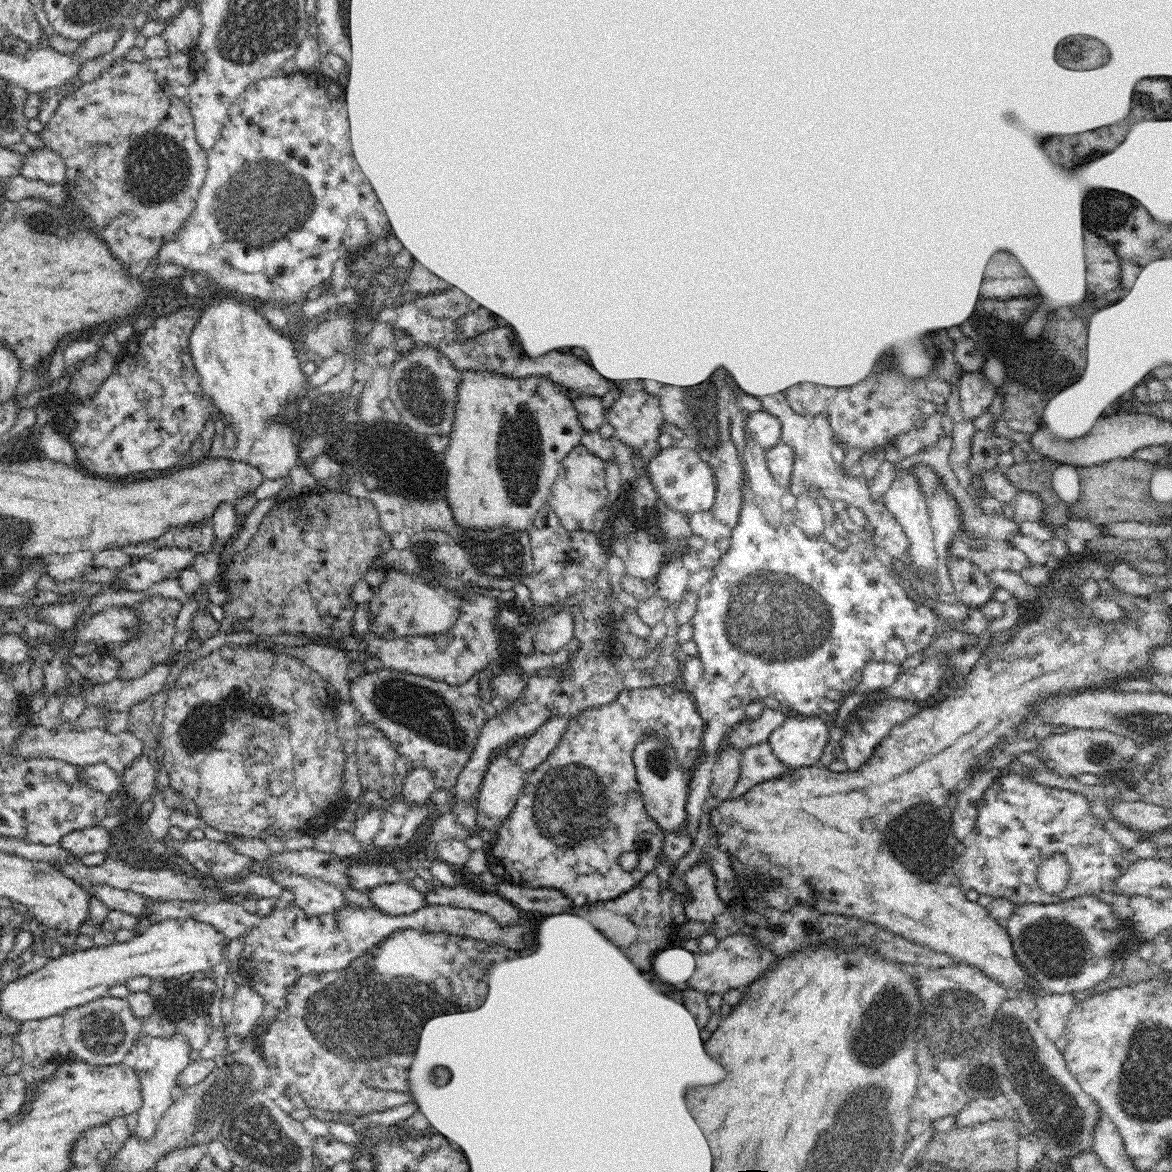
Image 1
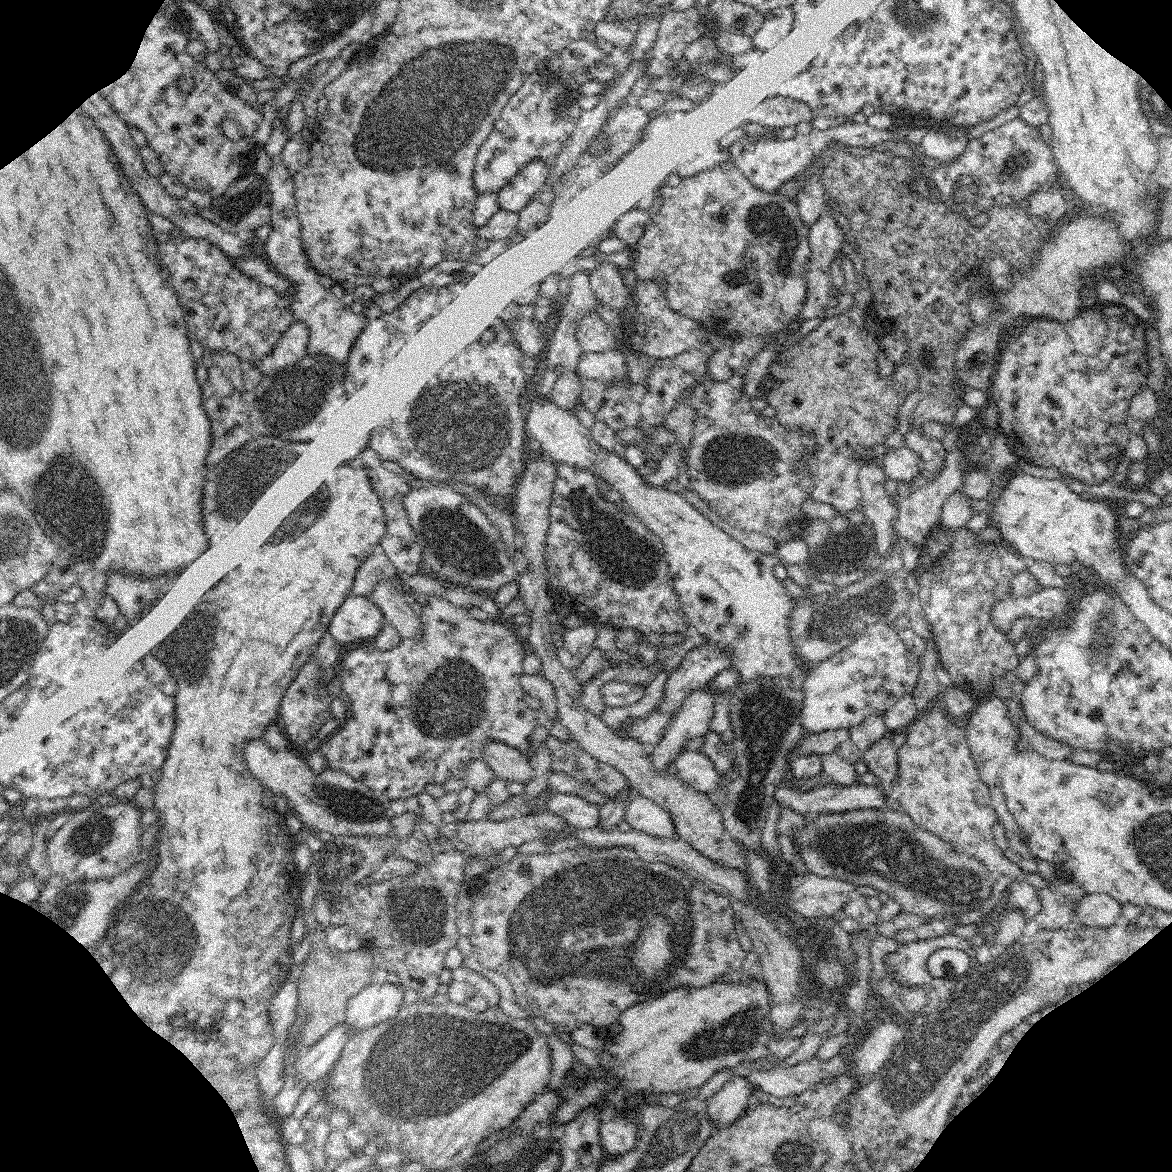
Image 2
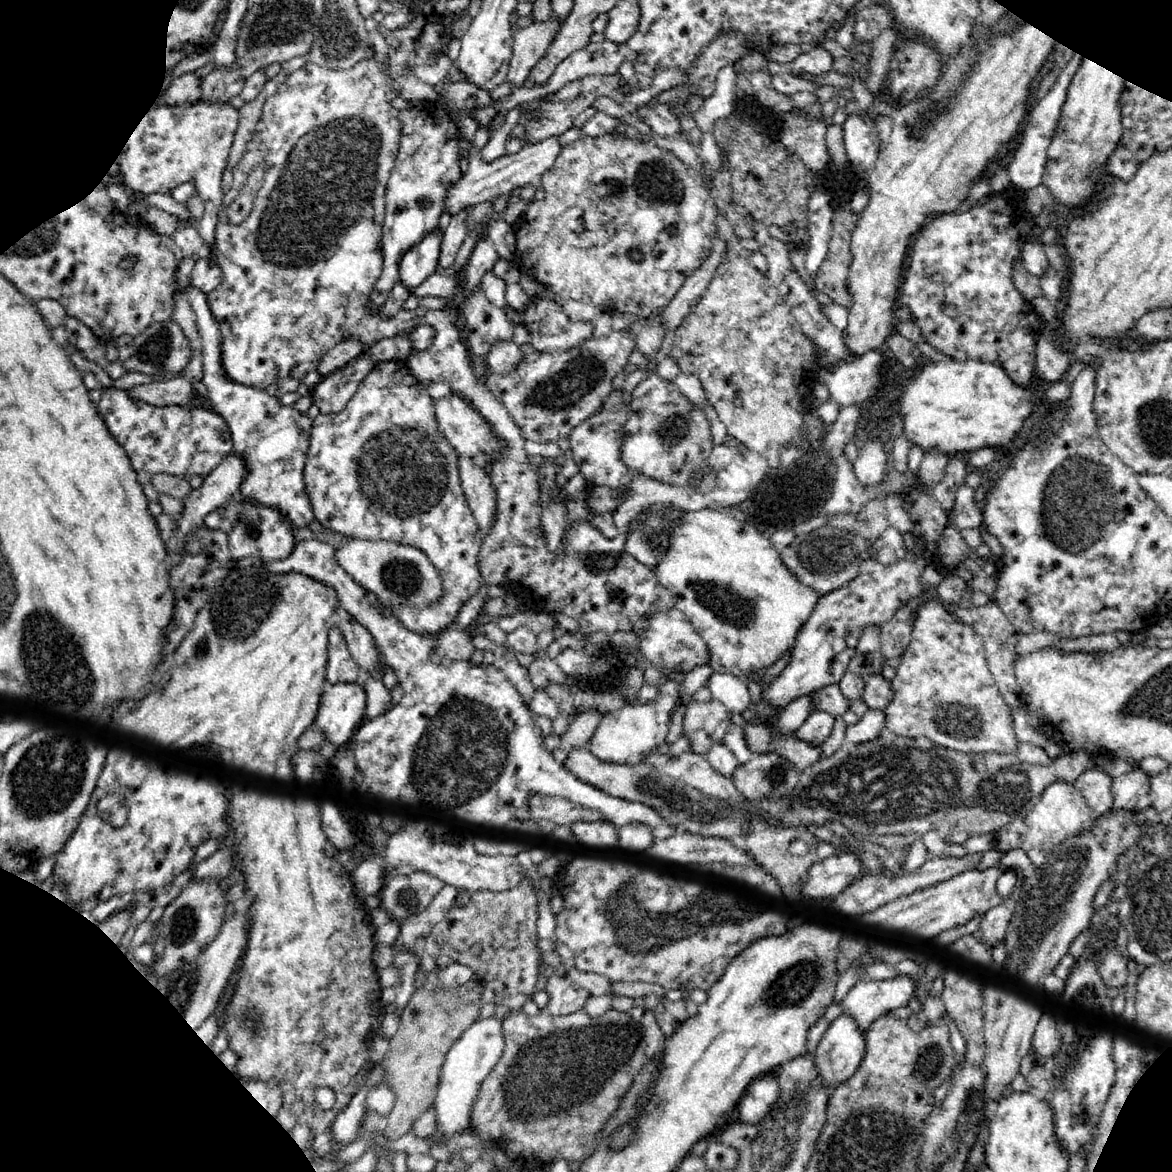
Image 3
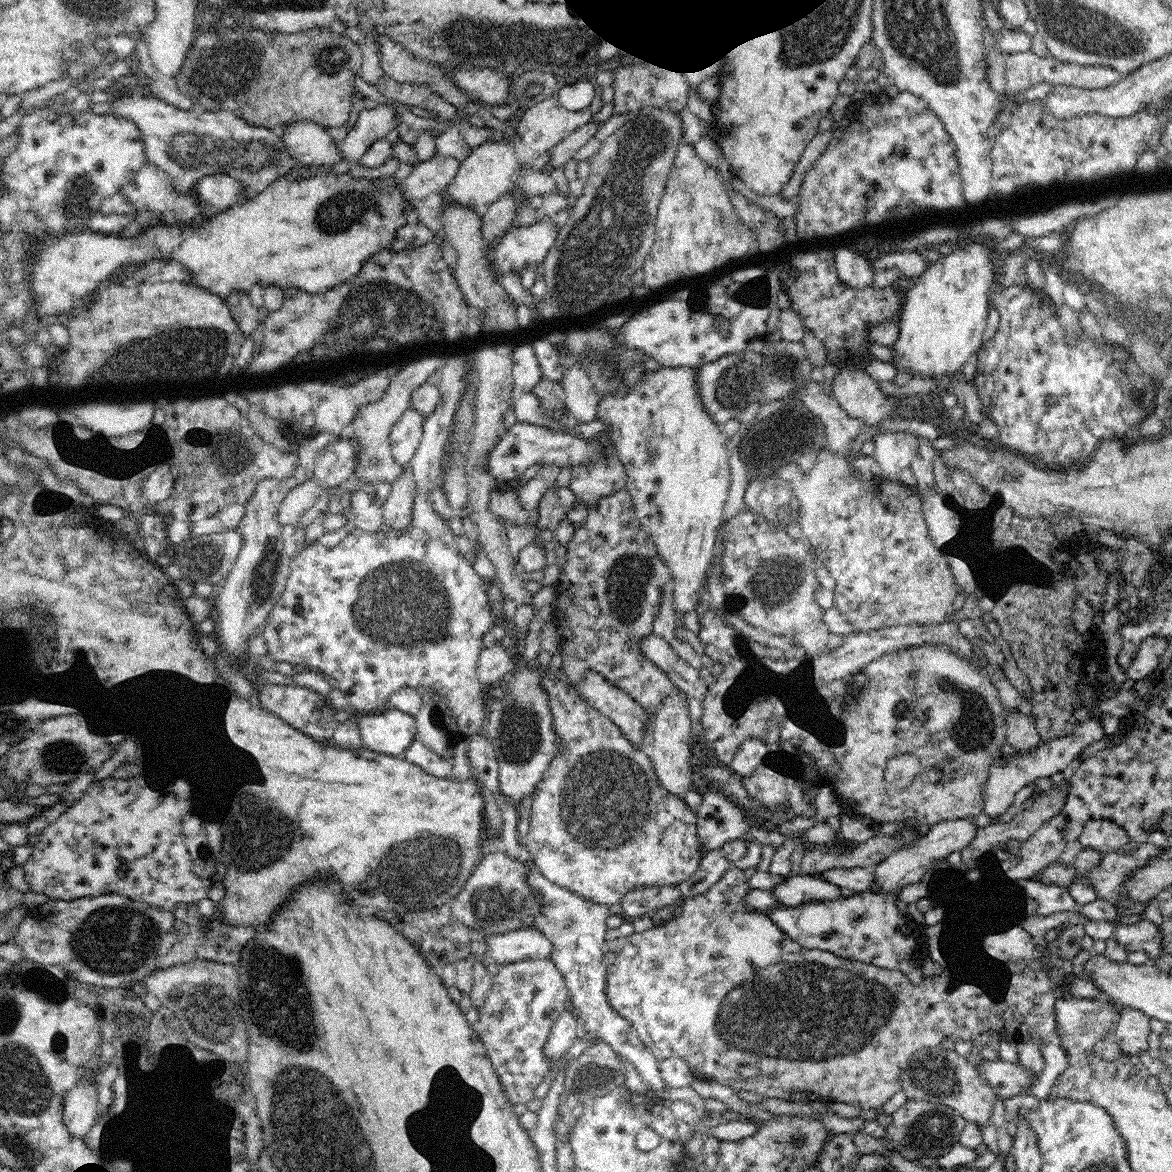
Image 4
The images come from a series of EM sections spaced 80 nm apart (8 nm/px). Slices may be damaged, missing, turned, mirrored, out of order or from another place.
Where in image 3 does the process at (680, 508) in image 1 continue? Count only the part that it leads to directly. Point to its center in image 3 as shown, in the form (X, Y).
(627, 736)

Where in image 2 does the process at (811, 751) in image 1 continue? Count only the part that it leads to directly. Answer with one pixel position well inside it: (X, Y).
(357, 617)

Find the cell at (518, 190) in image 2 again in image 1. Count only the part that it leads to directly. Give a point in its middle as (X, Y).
(399, 899)

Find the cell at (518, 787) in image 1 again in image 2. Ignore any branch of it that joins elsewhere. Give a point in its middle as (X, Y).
(734, 601)

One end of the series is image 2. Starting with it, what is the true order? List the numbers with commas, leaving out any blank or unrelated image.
2, 4, 3, 1

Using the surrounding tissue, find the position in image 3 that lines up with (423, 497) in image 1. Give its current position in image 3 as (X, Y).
(742, 500)

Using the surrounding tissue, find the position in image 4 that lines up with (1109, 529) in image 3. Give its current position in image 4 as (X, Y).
(913, 194)

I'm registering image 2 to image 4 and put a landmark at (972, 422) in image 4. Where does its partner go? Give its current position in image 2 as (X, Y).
(978, 430)

